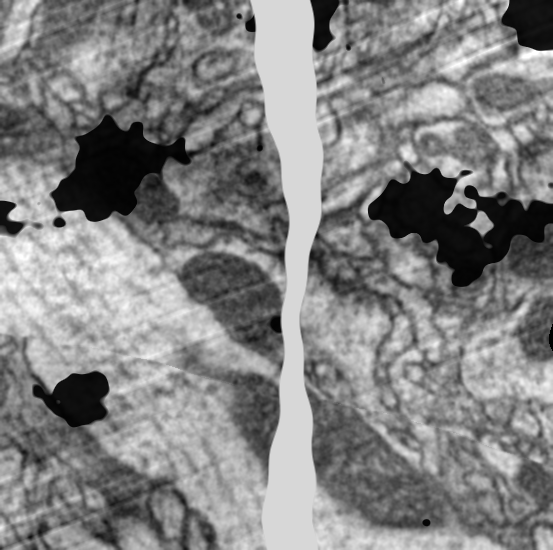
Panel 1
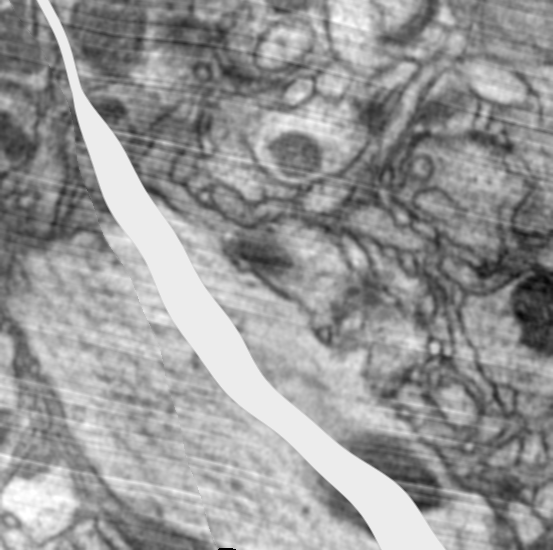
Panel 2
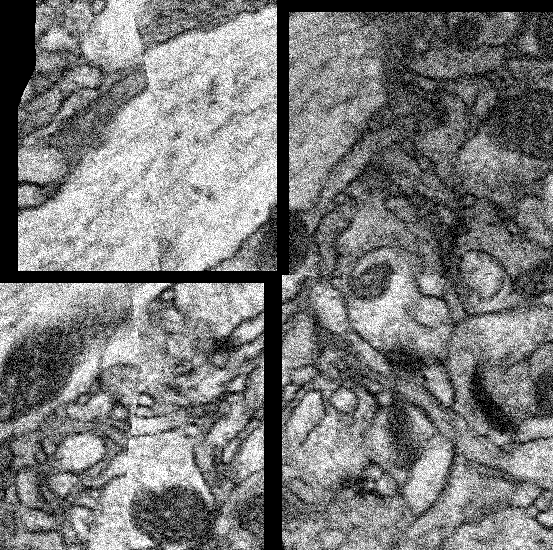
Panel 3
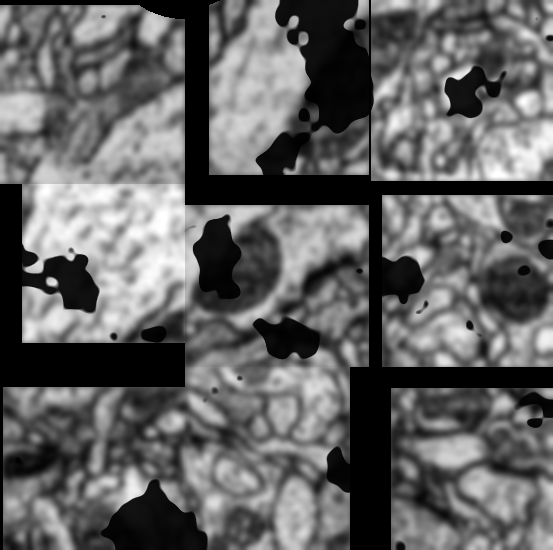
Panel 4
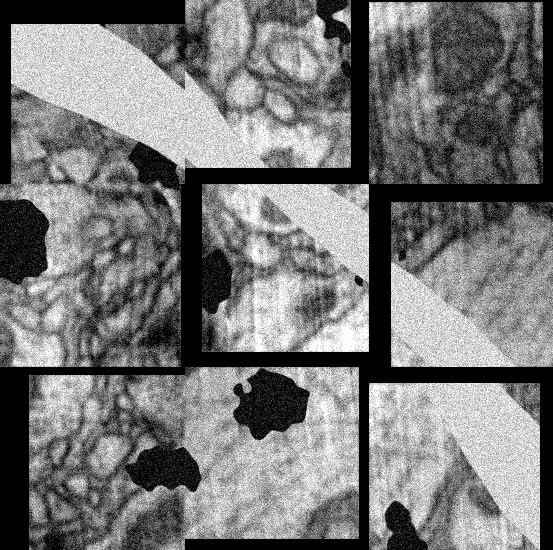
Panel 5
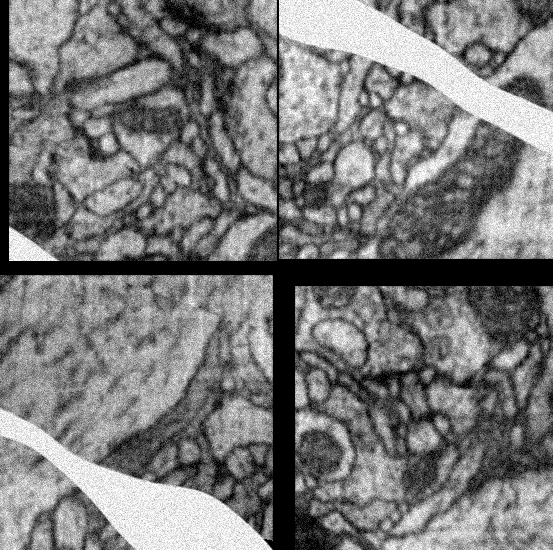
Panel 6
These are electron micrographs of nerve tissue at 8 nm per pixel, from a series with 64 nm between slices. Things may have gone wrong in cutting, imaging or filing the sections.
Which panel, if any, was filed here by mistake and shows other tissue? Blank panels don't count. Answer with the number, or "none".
none

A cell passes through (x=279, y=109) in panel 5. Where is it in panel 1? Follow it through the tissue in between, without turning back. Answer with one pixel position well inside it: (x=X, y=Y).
(x=251, y=115)

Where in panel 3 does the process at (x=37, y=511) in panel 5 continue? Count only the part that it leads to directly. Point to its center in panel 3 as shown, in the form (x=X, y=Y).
(x=37, y=521)

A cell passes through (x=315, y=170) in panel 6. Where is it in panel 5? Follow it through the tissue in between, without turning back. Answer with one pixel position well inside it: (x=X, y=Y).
(x=78, y=486)

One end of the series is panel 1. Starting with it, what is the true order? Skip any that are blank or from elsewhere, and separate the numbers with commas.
1, 4, 6, 3, 2, 5

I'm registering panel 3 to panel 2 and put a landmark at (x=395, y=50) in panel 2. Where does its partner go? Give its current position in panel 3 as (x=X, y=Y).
(x=463, y=383)

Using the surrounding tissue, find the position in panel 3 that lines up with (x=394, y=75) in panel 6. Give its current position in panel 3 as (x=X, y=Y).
(x=170, y=384)

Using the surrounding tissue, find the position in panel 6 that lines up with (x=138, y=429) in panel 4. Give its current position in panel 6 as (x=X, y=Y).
(x=450, y=423)

